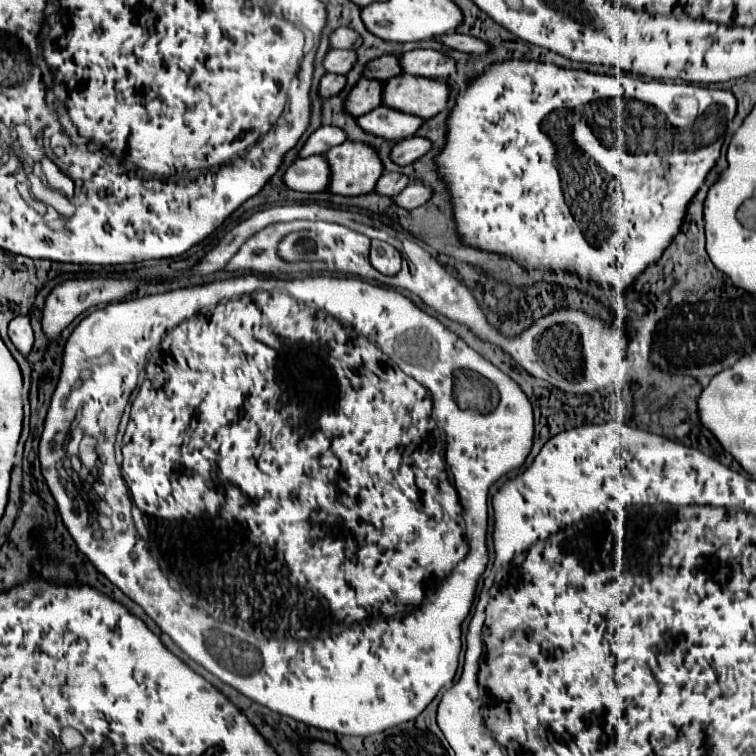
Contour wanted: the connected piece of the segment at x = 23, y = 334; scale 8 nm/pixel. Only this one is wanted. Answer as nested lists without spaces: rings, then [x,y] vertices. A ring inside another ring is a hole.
[[[17,316],[9,322],[9,338],[15,344],[15,348],[27,356],[33,348],[33,328],[29,316]]]

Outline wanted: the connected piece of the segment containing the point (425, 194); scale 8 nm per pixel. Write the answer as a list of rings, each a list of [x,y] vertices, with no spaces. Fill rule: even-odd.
[[[411,182],[401,194],[395,196],[395,202],[397,202],[397,206],[401,206],[405,210],[413,210],[413,208],[423,206],[427,200],[431,200],[431,196],[433,196],[433,190],[429,186]]]

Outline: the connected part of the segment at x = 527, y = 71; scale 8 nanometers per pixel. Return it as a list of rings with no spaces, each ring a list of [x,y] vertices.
[[[513,60],[513,62],[493,64],[491,68],[485,70],[483,76],[475,78],[465,88],[463,96],[457,100],[455,108],[451,110],[447,120],[447,126],[449,126],[447,146],[437,158],[439,172],[443,174],[445,182],[449,182],[451,186],[457,232],[469,246],[509,254],[527,268],[573,270],[581,278],[595,280],[599,284],[611,284],[617,292],[623,292],[627,286],[631,286],[637,274],[641,274],[649,264],[661,258],[663,250],[671,244],[671,238],[679,232],[679,226],[685,216],[685,206],[693,198],[693,194],[701,188],[707,172],[715,166],[715,160],[721,154],[721,146],[725,142],[727,128],[733,122],[735,110],[737,110],[737,100],[733,92],[719,90],[719,88],[703,88],[693,84],[645,82],[639,77],[620,70],[614,76],[597,76],[585,70],[563,70],[555,64],[539,64],[539,62]]]

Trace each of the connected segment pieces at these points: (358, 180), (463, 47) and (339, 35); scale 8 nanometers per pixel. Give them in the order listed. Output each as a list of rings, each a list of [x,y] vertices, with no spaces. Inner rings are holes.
[[[347,140],[345,144],[339,144],[331,148],[325,154],[329,166],[331,166],[331,184],[329,192],[341,194],[341,196],[359,196],[359,194],[369,194],[375,190],[377,180],[383,176],[383,162],[377,154],[377,150],[369,144],[363,142],[351,142]]]
[[[451,32],[451,34],[445,34],[445,36],[439,36],[435,38],[439,42],[443,42],[445,46],[449,48],[455,48],[455,50],[461,50],[461,52],[471,52],[471,54],[485,54],[491,50],[491,46],[479,38],[473,38],[473,36],[463,36],[463,34],[457,34],[457,32]]]
[[[337,28],[329,40],[331,40],[331,48],[357,48],[359,46],[359,34],[351,32],[349,28]]]

